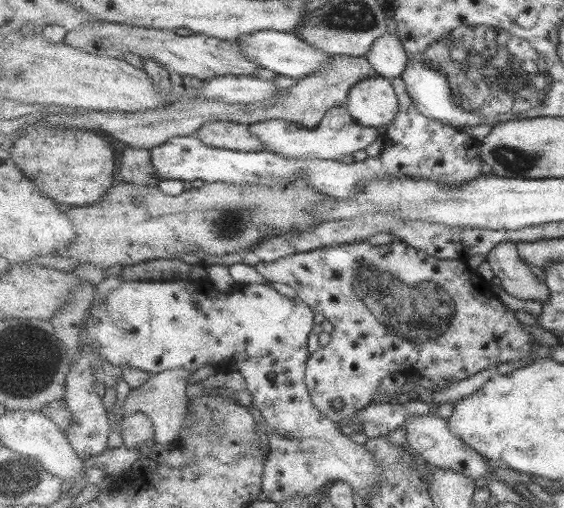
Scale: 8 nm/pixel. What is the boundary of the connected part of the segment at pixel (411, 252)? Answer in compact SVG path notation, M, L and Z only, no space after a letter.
M396 240L395 243L384 245L372 245L368 243L354 242L351 244L342 244L332 247L325 247L310 251L308 253L297 253L296 255L283 257L272 263L259 263L255 268L272 283L285 283L293 288L296 297L305 301L315 312L321 312L325 319L331 322L334 330L330 333L330 342L322 347L320 351L316 351L310 361L308 361L308 373L305 377L309 394L313 398L313 404L332 421L345 423L348 418L352 417L357 411L364 409L373 402L376 393L379 392L382 380L396 372L415 373L430 379L432 382L440 383L442 379L450 379L450 384L439 384L432 387L434 393L445 390L448 386L458 383L459 381L468 379L485 369L494 367L499 363L515 362L529 358L535 353L537 344L534 339L524 328L526 325L518 322L514 311L511 311L502 303L492 290L492 282L484 280L475 269L472 269L468 260L464 259L438 259L426 253L425 251L416 249L414 246L405 242Z

